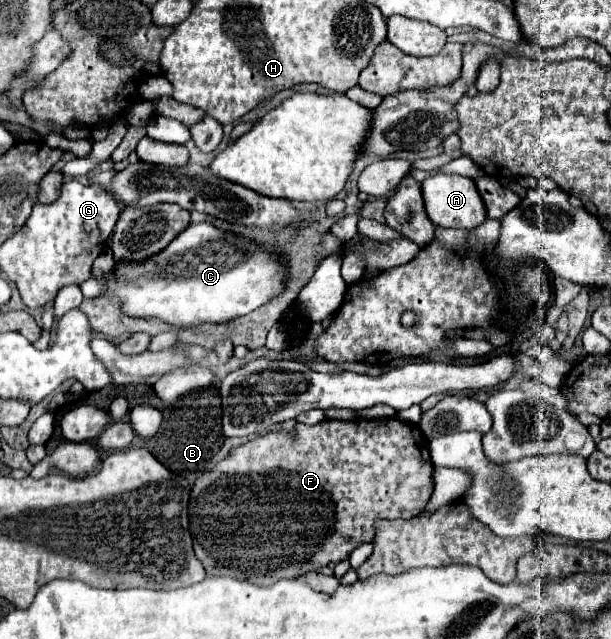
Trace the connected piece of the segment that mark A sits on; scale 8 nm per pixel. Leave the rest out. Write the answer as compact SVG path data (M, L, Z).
M435 174L423 182L423 198L427 216L435 226L443 228L477 228L481 222L485 222L487 212L483 198L479 196L479 190L471 178L457 176L457 174Z

